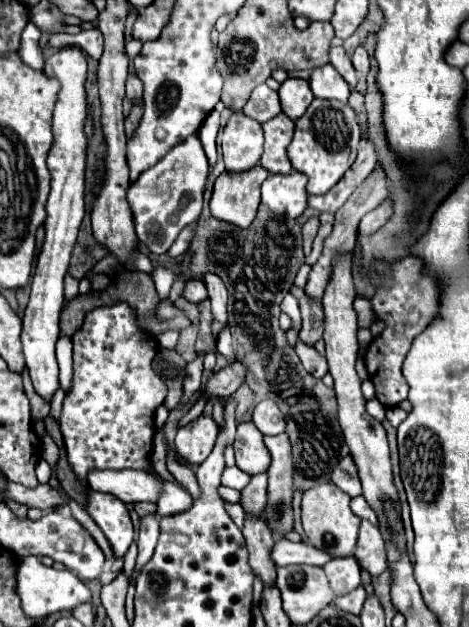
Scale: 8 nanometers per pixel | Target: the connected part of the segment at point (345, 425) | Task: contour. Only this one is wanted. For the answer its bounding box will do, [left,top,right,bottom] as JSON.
[323,256,399,544]

